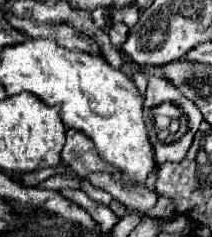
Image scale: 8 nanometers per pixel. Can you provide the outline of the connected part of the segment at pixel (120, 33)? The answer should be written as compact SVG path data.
M114 23L108 31L111 43L115 47L120 47L126 41L129 30L130 29L124 25L124 23Z

